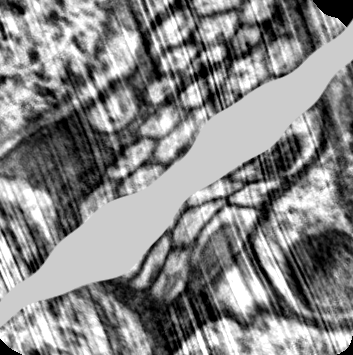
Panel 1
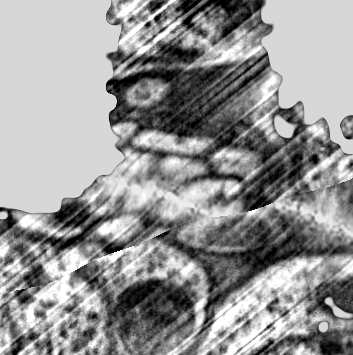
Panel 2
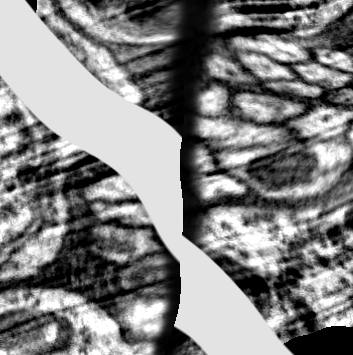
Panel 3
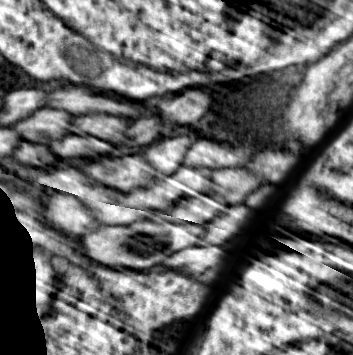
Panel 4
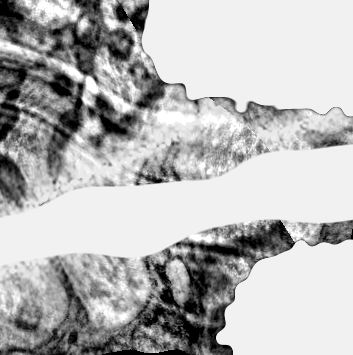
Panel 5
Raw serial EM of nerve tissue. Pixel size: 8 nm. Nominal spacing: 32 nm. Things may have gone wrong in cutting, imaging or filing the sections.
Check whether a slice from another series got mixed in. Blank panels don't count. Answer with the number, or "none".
5

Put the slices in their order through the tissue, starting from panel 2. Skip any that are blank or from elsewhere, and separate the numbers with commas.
2, 4, 3, 1

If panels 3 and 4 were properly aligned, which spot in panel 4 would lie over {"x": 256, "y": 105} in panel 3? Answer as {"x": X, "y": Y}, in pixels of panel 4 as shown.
{"x": 125, "y": 170}

